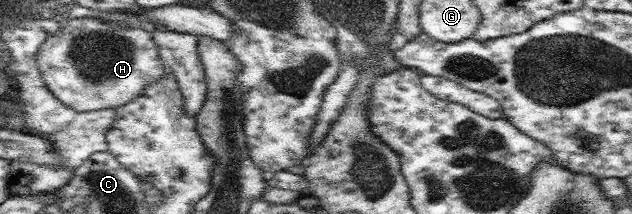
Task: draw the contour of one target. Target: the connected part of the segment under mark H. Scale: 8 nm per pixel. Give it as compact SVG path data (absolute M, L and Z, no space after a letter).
M102 17L70 19L66 27L49 37L40 46L36 63L40 67L48 89L60 98L60 101L79 112L117 108L127 104L167 70L160 59L158 46L149 30L139 27L112 27Z

